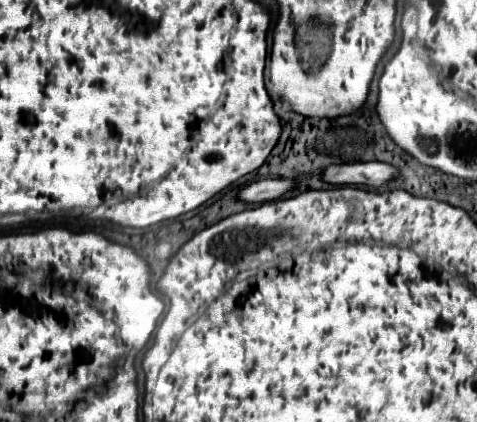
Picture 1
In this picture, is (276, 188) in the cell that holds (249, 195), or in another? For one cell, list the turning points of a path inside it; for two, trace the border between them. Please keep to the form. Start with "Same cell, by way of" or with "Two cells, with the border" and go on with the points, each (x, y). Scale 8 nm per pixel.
Same cell, by way of (271, 193)

